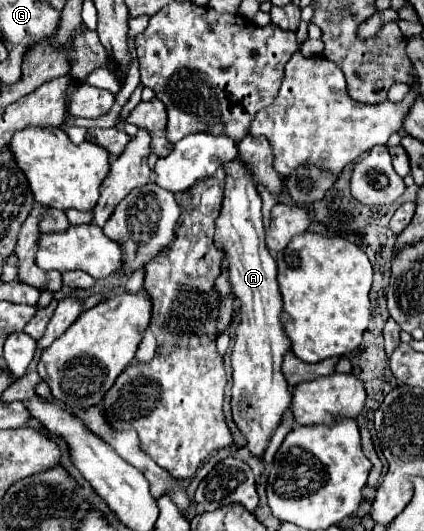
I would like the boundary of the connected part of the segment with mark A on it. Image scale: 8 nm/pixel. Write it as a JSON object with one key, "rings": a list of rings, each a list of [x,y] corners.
{"rings":[[[232,161],[226,167],[226,187],[224,187],[224,205],[222,213],[216,221],[216,247],[222,247],[226,257],[228,257],[228,269],[230,269],[230,283],[232,283],[232,293],[236,299],[240,299],[240,325],[236,327],[236,343],[232,349],[232,375],[234,375],[234,385],[232,385],[232,417],[240,431],[244,433],[248,441],[250,453],[256,457],[262,457],[270,437],[278,429],[284,411],[290,407],[292,395],[288,391],[288,383],[282,373],[282,359],[284,353],[290,349],[290,339],[282,327],[282,301],[280,301],[280,291],[276,285],[276,261],[268,253],[266,241],[264,241],[264,227],[262,227],[262,199],[256,191],[256,185],[248,173],[248,169],[240,161]]]}

